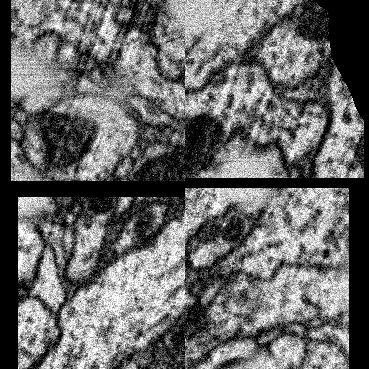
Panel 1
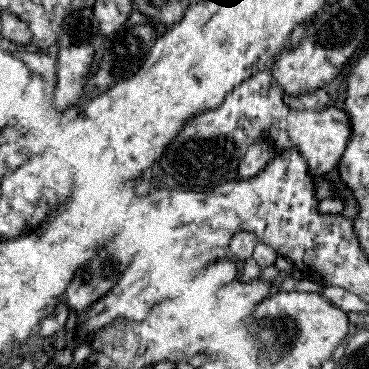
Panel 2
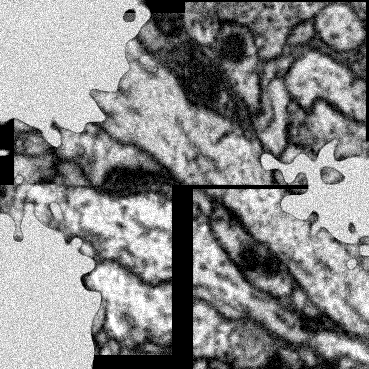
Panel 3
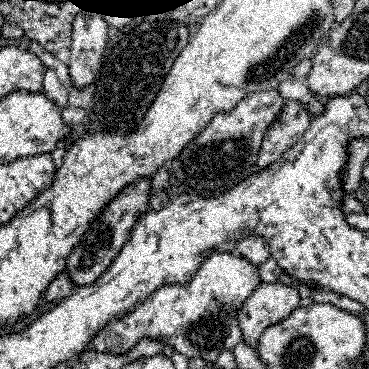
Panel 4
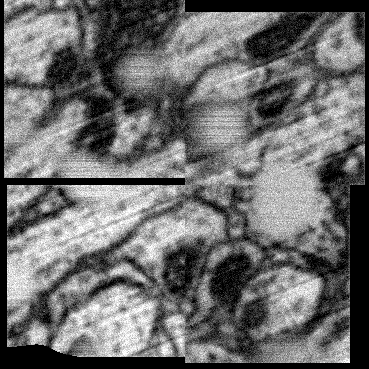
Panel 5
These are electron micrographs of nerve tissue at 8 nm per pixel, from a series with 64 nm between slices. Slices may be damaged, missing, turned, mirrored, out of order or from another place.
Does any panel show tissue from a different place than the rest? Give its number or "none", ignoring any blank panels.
none

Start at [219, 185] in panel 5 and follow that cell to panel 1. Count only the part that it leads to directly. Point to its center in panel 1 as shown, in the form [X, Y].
[46, 48]

